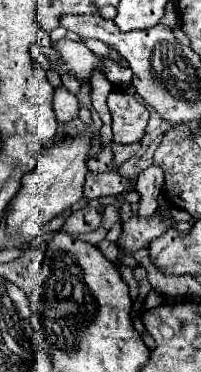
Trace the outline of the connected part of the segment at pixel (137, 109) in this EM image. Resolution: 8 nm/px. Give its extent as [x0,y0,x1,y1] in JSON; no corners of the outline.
[107,91,149,145]

